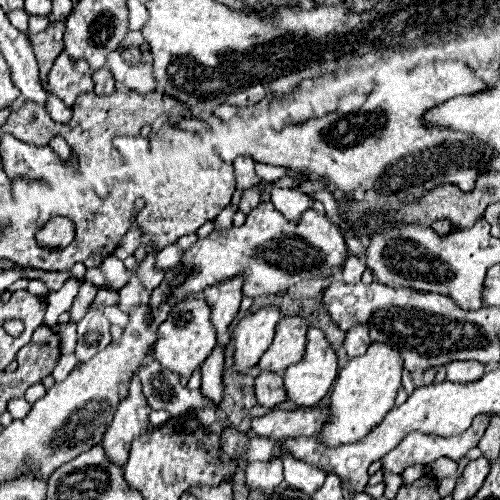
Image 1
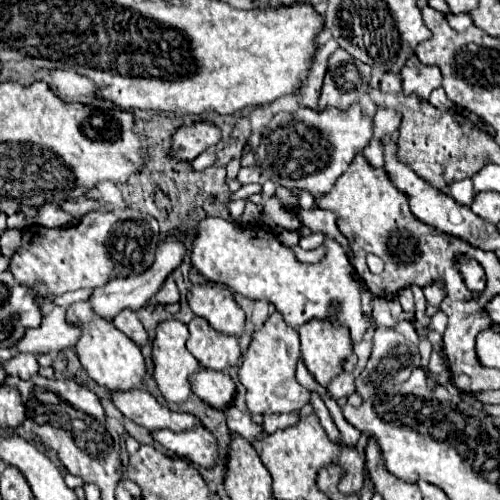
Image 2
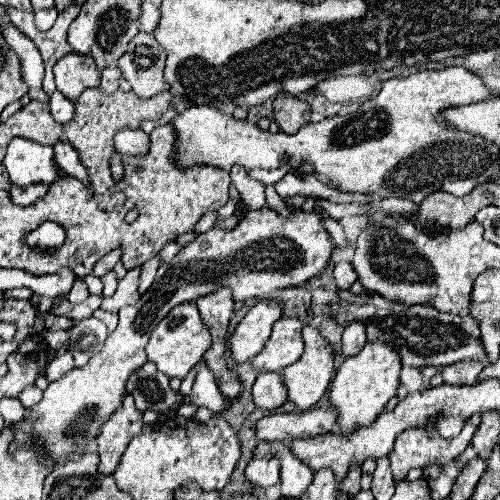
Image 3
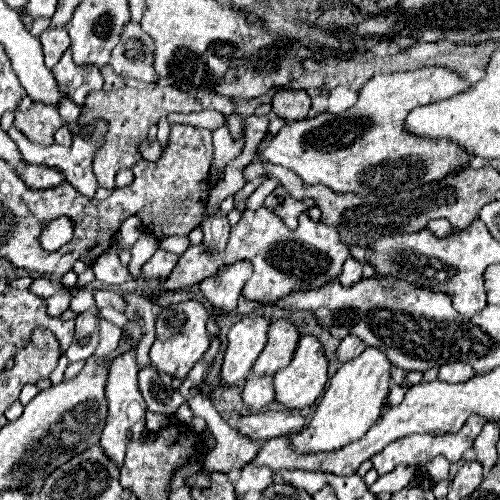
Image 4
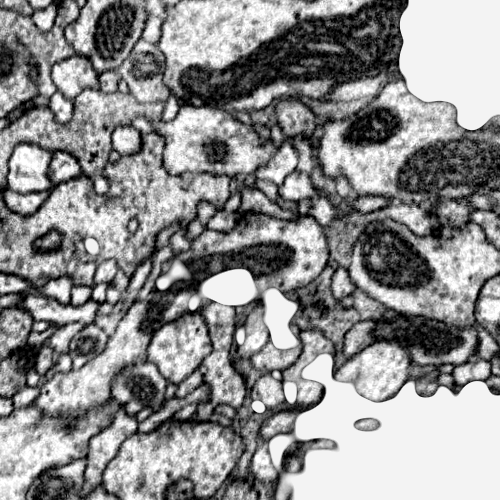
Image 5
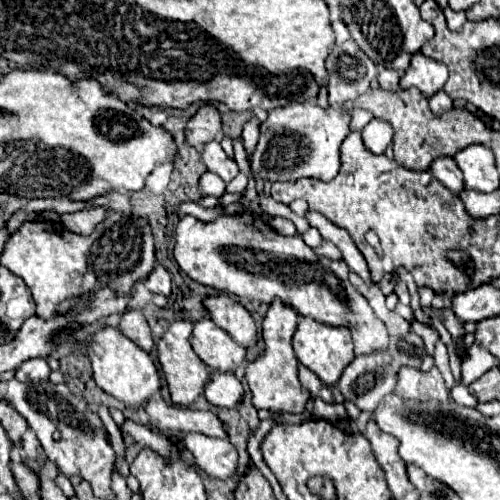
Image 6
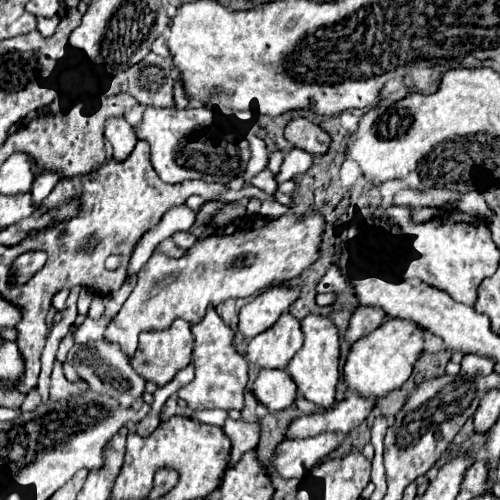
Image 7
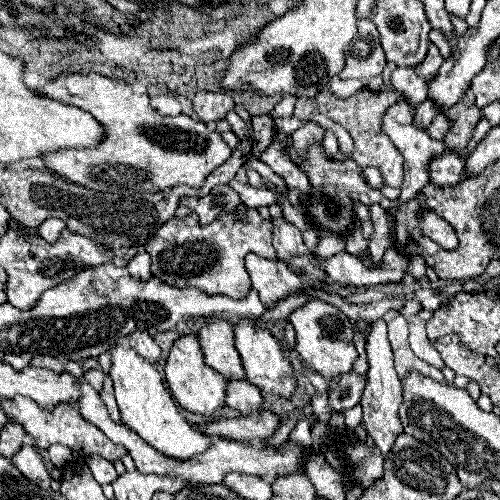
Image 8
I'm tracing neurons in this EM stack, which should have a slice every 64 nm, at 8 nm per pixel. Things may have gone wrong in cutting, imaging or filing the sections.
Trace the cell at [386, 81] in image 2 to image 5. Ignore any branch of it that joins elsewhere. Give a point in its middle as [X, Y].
[109, 80]

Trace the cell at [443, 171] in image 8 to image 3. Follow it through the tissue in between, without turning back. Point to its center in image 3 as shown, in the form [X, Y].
[23, 197]

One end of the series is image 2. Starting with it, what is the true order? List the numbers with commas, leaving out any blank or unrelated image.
2, 7, 6, 5, 3, 1, 4, 8

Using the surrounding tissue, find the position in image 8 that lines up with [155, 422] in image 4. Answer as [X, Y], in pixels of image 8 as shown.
[353, 419]

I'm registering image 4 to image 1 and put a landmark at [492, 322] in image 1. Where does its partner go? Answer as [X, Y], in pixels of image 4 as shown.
[486, 324]

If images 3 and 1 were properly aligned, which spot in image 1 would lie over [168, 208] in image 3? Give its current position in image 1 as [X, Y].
[174, 206]

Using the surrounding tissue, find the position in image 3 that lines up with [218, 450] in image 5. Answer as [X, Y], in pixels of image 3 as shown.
[220, 449]

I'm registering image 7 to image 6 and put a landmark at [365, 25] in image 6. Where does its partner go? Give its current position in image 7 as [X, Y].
[134, 32]

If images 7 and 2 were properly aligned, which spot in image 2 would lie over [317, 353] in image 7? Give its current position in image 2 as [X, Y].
[175, 356]

